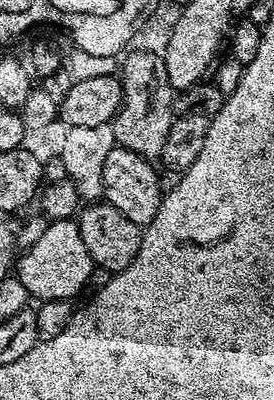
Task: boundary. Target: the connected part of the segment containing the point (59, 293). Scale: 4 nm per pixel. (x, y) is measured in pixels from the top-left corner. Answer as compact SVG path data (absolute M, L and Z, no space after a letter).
M51 220L36 243L32 243L17 258L16 276L18 281L26 288L31 298L38 297L39 302L43 301L68 301L77 298L77 293L90 281L90 276L96 273L96 266L88 255L88 247L84 247L84 239L80 239L77 220Z

